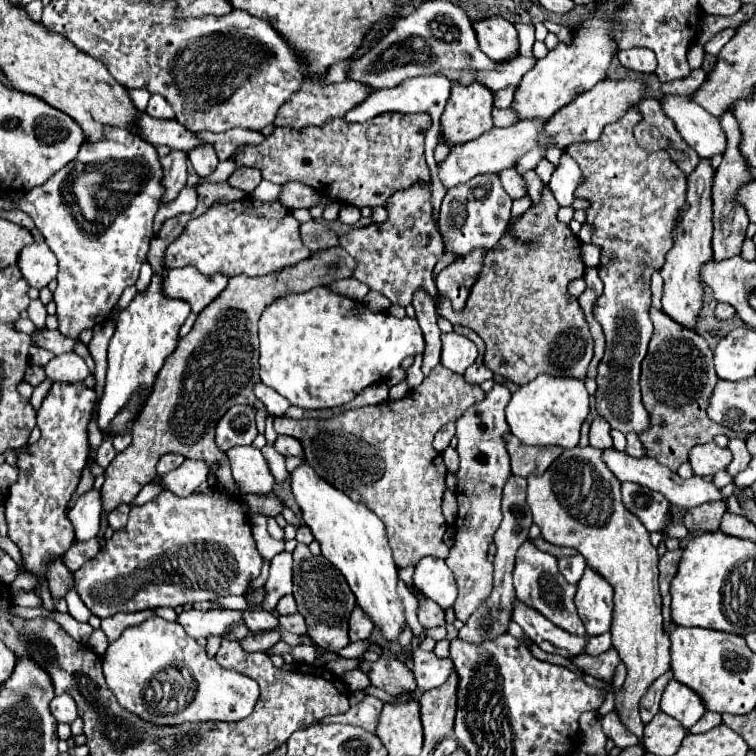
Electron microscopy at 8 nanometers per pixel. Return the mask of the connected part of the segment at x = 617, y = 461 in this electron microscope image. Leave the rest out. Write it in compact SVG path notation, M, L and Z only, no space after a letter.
M614 447L610 449L604 449L602 451L602 461L606 463L606 467L620 479L620 481L632 481L632 483L638 483L638 485L644 485L652 491L658 491L662 493L670 505L678 505L678 507L684 507L684 509L690 509L690 507L696 507L696 505L702 505L706 501L718 501L718 499L724 499L720 495L720 489L714 487L712 483L704 481L702 477L690 477L690 479L682 479L678 473L670 471L668 467L660 465L656 459L650 459L650 457L632 457L628 455L626 451L616 451Z

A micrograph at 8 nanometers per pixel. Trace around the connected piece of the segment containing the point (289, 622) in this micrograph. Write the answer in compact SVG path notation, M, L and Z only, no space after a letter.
M292 613L292 615L280 615L278 617L282 629L290 631L290 633L296 633L296 635L304 635L306 633L306 623L304 623L304 617L300 613Z

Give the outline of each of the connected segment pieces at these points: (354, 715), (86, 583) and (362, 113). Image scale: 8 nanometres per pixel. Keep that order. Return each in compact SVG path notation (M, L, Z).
M366 695L364 701L360 701L356 707L350 707L350 711L346 711L344 715L330 715L330 717L324 717L320 723L352 723L370 733L376 733L382 707L384 703L378 697Z
M208 489L192 497L176 497L162 491L146 505L132 507L128 525L114 531L102 545L100 553L88 559L76 573L74 581L82 601L100 619L116 613L132 613L156 607L178 607L196 601L210 601L224 595L244 595L250 581L260 575L262 557L252 537L250 519L244 513L240 499L226 495L220 489Z
M420 75L414 79L408 79L396 87L390 89L376 89L362 105L358 105L356 109L348 111L344 115L344 121L354 123L354 121L368 121L376 115L382 113L390 113L390 111L398 111L398 113L430 113L430 117L434 119L434 123L440 123L440 115L444 111L444 105L448 101L448 93L452 89L452 81L448 81L446 77L440 75Z

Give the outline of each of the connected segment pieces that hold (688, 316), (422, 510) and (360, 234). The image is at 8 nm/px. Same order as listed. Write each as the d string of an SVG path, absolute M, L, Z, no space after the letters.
M702 159L698 167L688 177L686 189L686 203L680 207L676 217L676 225L672 231L674 247L666 255L666 265L662 267L664 277L664 295L662 295L662 311L670 315L684 327L694 327L700 307L702 307L702 279L700 279L700 265L712 257L712 189L714 169L710 159Z
M440 365L412 395L400 401L384 401L318 421L276 417L274 429L278 435L300 439L306 461L322 479L354 501L364 503L384 521L396 565L408 567L426 555L440 559L448 555L448 547L442 541L446 519L440 511L446 467L442 455L434 451L432 439L442 425L458 421L482 397L484 393L478 385L468 385L462 375Z
M432 181L416 183L404 191L396 191L386 201L388 219L384 223L354 227L340 237L340 247L356 259L352 277L366 283L370 291L386 295L394 305L412 305L412 297L418 289L424 289L432 299L438 297L432 269L444 255L444 243L436 229L430 199Z

